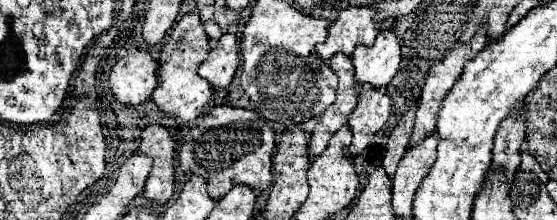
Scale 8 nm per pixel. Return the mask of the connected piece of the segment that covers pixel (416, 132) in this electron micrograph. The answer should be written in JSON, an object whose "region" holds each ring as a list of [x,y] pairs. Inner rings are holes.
{"region":[[[487,25],[479,27],[477,33],[475,33],[475,37],[471,37],[467,43],[457,43],[457,45],[451,49],[451,53],[449,53],[443,61],[435,63],[435,65],[429,69],[425,87],[423,87],[423,91],[421,91],[421,97],[419,97],[419,105],[417,105],[417,113],[415,113],[415,127],[413,127],[413,133],[411,133],[411,137],[409,137],[409,147],[419,145],[421,141],[427,139],[427,135],[431,135],[431,131],[435,129],[435,113],[439,111],[443,99],[447,97],[447,93],[451,91],[451,87],[453,87],[453,85],[457,83],[457,79],[461,77],[465,63],[471,61],[471,59],[485,47],[485,43],[487,43]]]}

